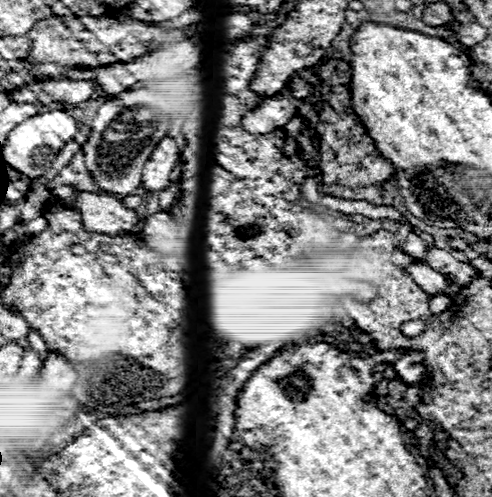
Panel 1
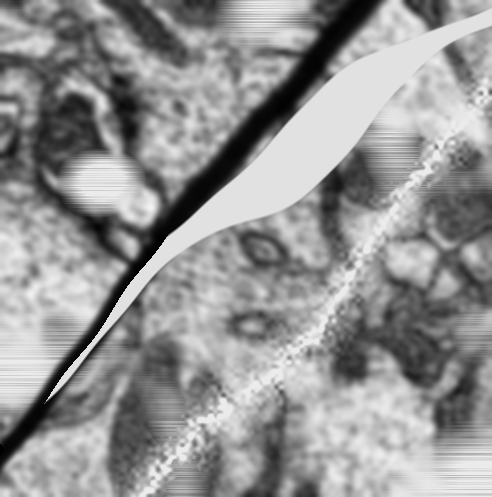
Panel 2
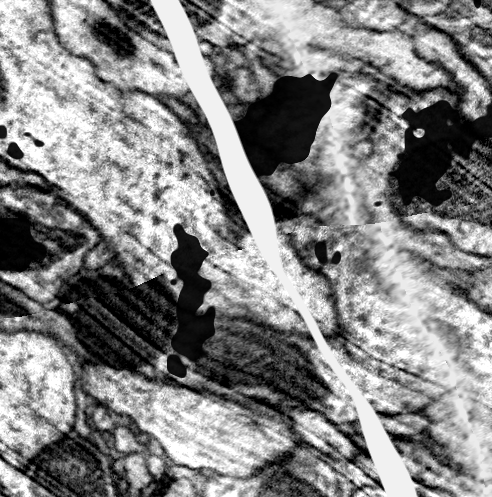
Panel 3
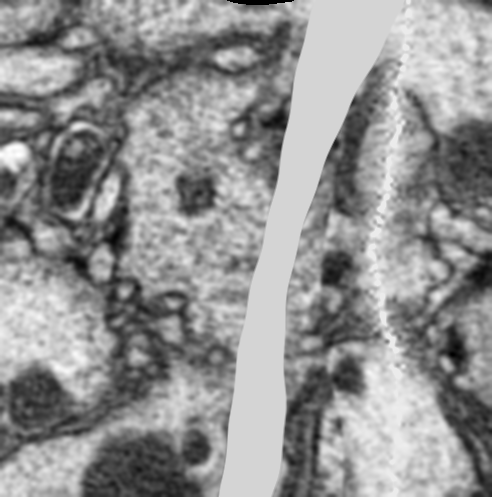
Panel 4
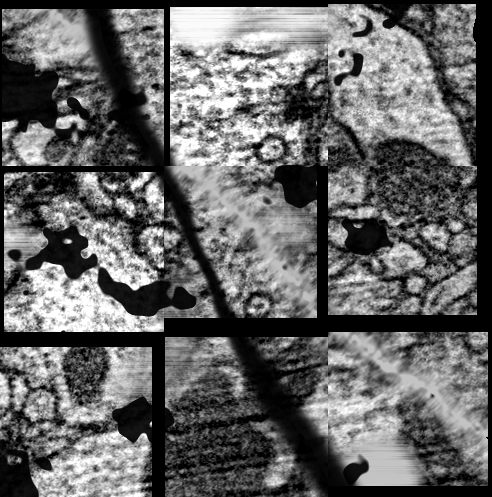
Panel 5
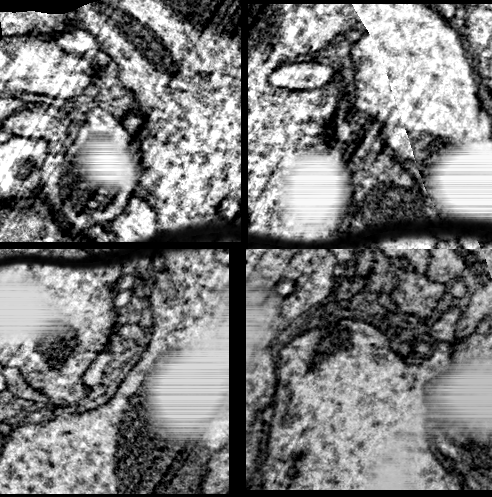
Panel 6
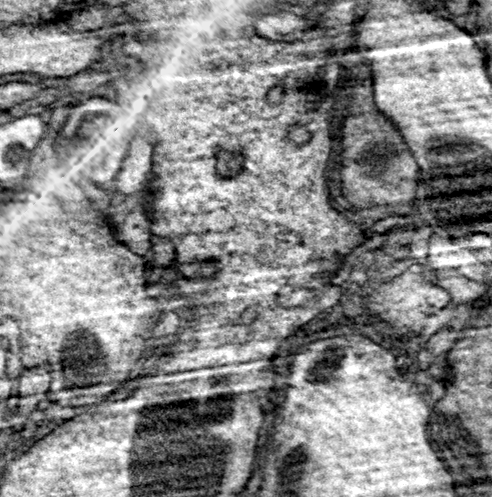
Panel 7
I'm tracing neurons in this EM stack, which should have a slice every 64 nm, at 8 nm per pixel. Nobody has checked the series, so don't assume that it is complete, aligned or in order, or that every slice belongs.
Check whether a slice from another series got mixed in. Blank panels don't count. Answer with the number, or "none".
3

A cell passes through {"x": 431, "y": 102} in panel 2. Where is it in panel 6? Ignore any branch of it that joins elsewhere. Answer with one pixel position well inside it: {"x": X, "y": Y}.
{"x": 415, "y": 77}

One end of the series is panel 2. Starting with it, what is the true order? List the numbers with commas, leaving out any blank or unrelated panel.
2, 6, 5, 7, 4, 1

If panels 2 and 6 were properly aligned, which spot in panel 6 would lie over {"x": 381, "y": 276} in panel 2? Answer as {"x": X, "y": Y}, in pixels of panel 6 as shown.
{"x": 375, "y": 255}

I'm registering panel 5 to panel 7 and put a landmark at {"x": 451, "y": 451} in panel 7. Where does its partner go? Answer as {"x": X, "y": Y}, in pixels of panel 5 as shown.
{"x": 427, "y": 462}

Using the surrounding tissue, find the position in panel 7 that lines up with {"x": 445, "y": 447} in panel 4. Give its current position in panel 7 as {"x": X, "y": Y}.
{"x": 423, "y": 469}

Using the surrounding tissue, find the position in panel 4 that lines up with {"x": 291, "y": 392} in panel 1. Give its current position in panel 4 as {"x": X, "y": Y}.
{"x": 348, "y": 391}

